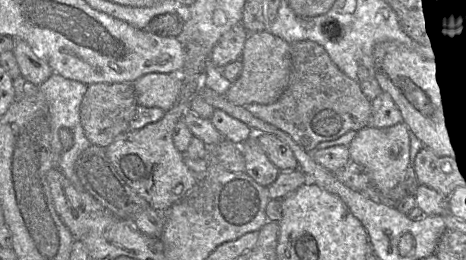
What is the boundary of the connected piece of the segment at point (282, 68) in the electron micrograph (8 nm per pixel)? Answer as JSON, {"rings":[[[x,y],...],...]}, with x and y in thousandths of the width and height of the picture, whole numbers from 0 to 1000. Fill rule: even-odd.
{"rings":[[[577,115],[534,127],[526,158],[519,212],[517,292],[498,319],[481,369],[511,408],[552,400],[584,400],[612,350],[624,277],[622,169],[605,146],[586,135]]]}

